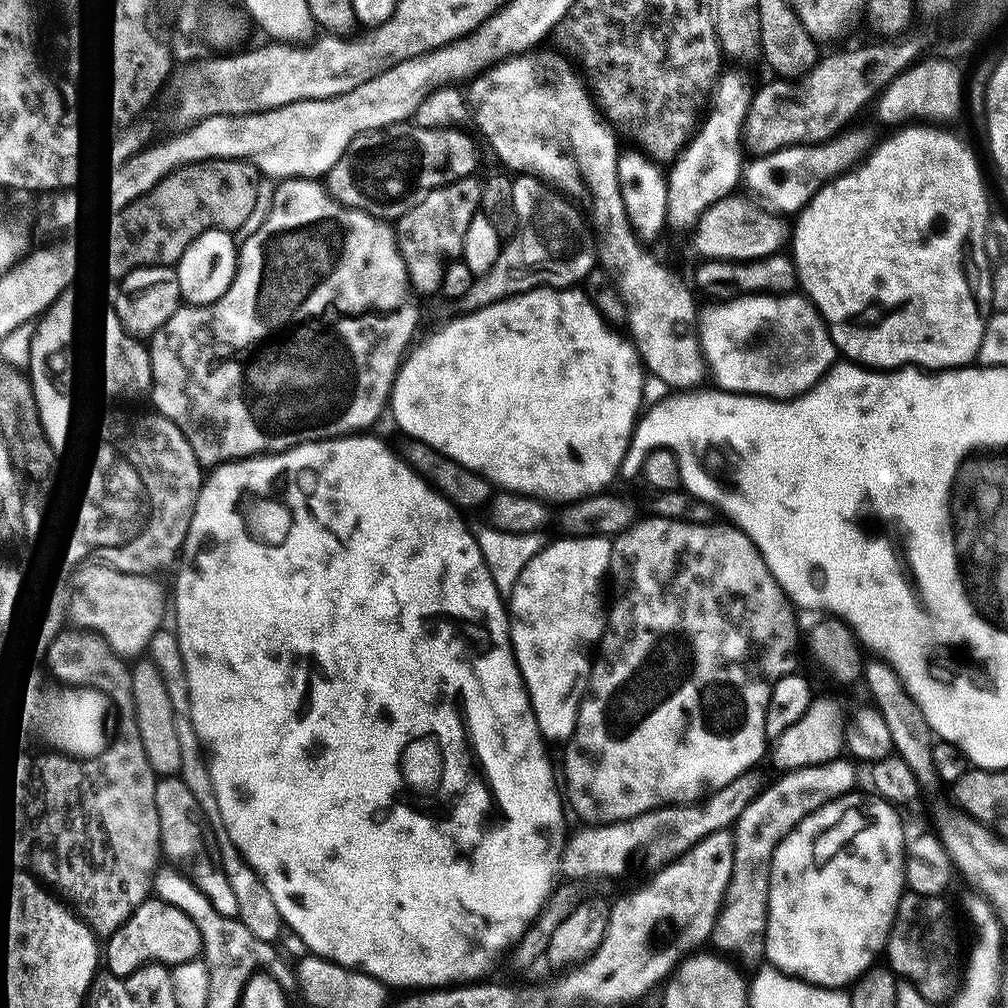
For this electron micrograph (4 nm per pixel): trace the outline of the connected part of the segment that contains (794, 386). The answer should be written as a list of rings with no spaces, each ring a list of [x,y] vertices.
[[[741,294],[735,298],[725,299],[723,302],[716,302],[713,308],[708,308],[699,313],[698,335],[700,337],[700,348],[704,351],[707,371],[716,379],[715,387],[725,392],[743,392],[745,396],[763,396],[770,400],[795,400],[803,392],[808,392],[824,377],[824,373],[837,363],[838,353],[836,343],[830,338],[828,328],[820,312],[807,296],[803,294]]]

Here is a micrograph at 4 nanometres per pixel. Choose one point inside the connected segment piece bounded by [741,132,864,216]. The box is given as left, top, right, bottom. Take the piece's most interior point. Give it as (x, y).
(783, 181)

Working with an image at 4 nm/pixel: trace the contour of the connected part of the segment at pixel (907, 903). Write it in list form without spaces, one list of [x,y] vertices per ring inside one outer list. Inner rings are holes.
[[[905,891],[898,902],[886,945],[887,967],[897,977],[912,983],[931,1002],[947,1001],[958,987],[956,928],[944,899],[943,895],[920,896],[917,892]]]

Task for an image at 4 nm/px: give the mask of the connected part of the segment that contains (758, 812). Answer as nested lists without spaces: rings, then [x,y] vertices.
[[[837,758],[825,764],[815,764],[805,768],[795,768],[792,772],[784,772],[777,775],[780,777],[765,792],[764,790],[757,791],[755,798],[746,806],[746,810],[742,810],[742,814],[734,825],[734,870],[728,883],[728,888],[734,888],[734,890],[728,890],[726,898],[734,898],[734,900],[738,900],[738,904],[752,904],[752,910],[754,910],[754,914],[758,914],[758,918],[762,916],[762,910],[768,910],[772,859],[778,842],[782,842],[782,838],[786,838],[786,834],[790,834],[790,830],[794,830],[794,826],[798,826],[798,822],[802,822],[802,818],[806,818],[826,802],[837,800],[840,796],[847,796],[857,787],[855,768],[857,765],[851,759],[848,759],[849,761],[844,759]]]

